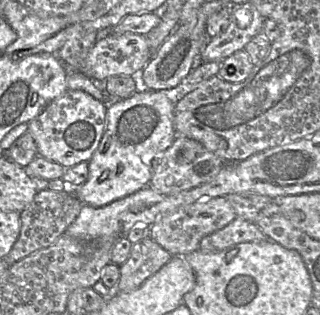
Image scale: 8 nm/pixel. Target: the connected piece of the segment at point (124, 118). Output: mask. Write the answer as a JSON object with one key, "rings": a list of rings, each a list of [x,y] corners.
{"rings":[[[144,89],[107,105],[103,136],[88,161],[87,180],[73,191],[83,204],[107,205],[149,185],[153,159],[162,155],[177,138],[174,126],[176,93]]]}

